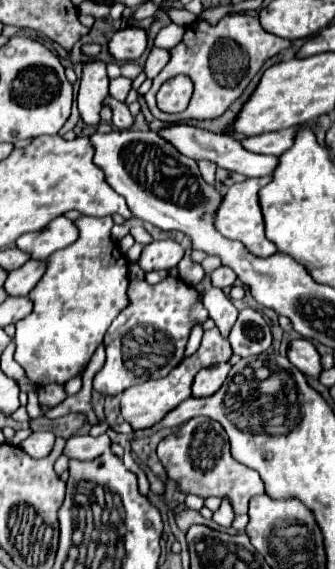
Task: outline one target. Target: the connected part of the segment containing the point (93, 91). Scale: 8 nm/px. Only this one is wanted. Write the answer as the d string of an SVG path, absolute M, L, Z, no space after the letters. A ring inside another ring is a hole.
M88 61L82 65L80 89L78 89L78 109L86 125L100 123L102 101L108 95L108 75L104 61Z

